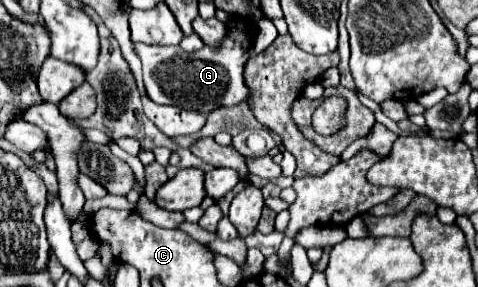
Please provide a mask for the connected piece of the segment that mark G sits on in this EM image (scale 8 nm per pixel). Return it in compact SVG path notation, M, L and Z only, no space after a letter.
M234 17L228 25L228 35L222 41L220 49L204 47L202 51L184 53L178 45L144 45L132 43L136 55L142 61L144 71L144 87L148 97L160 105L176 105L180 109L194 109L202 115L208 115L216 107L236 105L248 99L248 87L242 79L244 63L248 61L248 49L252 37L256 33L256 25L252 21L244 21Z

